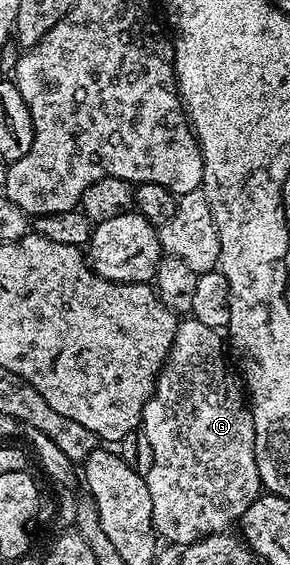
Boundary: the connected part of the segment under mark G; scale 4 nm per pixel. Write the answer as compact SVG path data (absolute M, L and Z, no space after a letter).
M186 316L179 321L176 328L176 336L172 340L172 348L166 357L166 363L158 371L158 377L154 383L154 394L146 402L142 413L140 429L148 436L152 443L152 468L144 475L148 484L148 492L152 496L152 524L154 532L159 539L175 542L178 548L188 546L191 542L206 538L210 534L221 534L229 531L230 526L237 523L248 512L248 504L257 500L258 495L263 493L264 487L260 480L260 468L256 468L256 428L254 417L250 411L248 395L244 389L244 383L236 373L235 367L226 363L228 358L228 346L223 335L219 331L208 328L208 324L200 324L193 316Z

